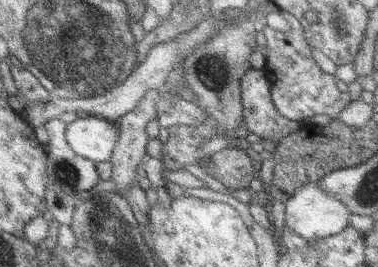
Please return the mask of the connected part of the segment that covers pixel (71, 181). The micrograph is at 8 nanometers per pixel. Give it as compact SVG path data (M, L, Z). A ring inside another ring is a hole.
M49 119L43 123L48 141L45 172L47 183L66 195L78 191L90 191L99 182L94 162L76 155L67 145L64 137L65 124L60 119Z

